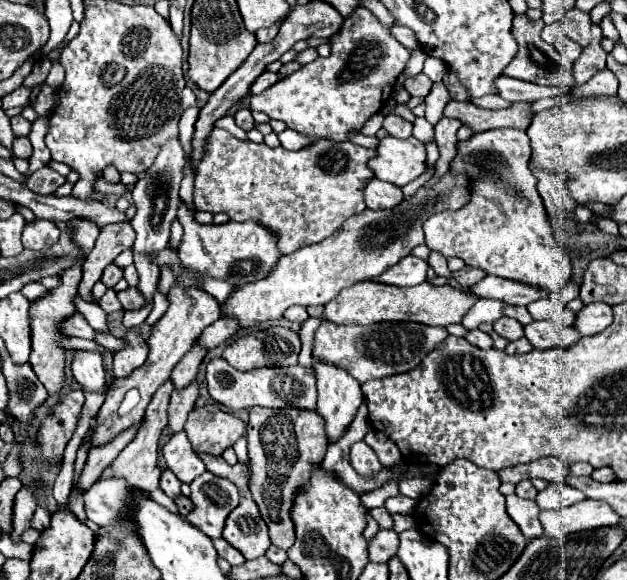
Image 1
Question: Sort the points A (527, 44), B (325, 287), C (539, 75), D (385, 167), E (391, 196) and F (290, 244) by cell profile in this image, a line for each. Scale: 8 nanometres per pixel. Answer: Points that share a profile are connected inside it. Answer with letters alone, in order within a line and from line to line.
A C
B
D
E
F

